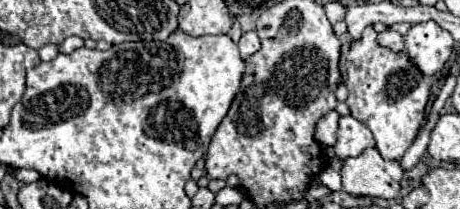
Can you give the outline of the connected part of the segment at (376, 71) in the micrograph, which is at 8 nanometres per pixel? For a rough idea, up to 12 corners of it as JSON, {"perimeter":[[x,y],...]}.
{"perimeter":[[367,26],[347,52],[351,116],[387,160],[419,134],[429,82]]}

